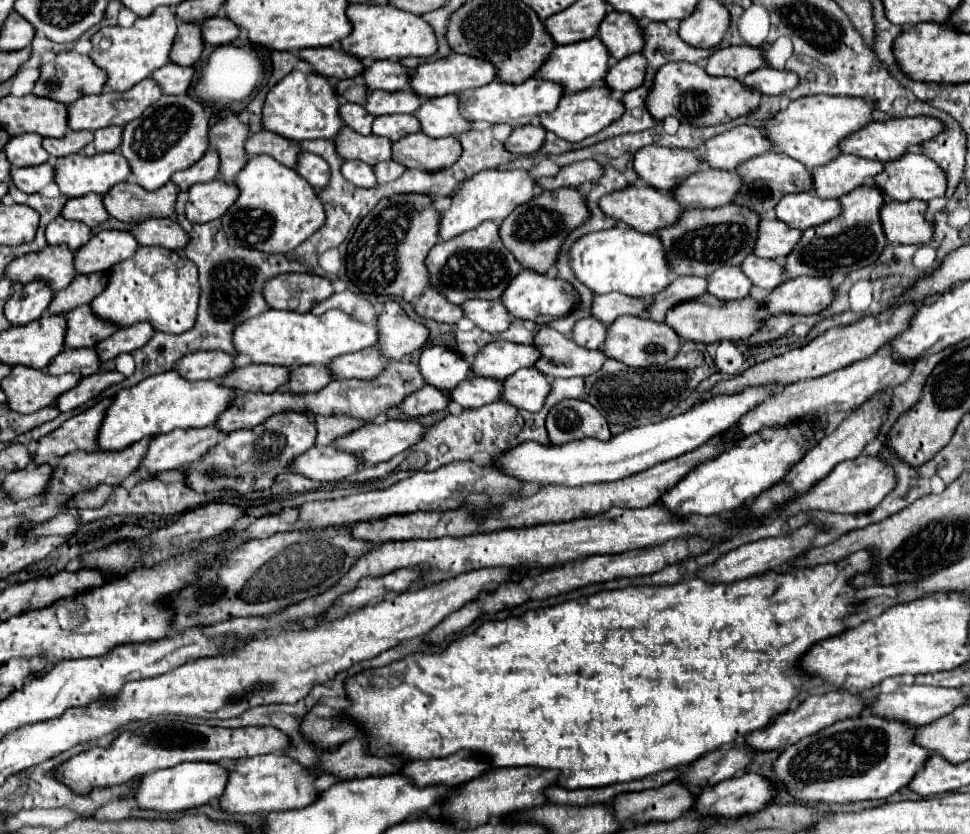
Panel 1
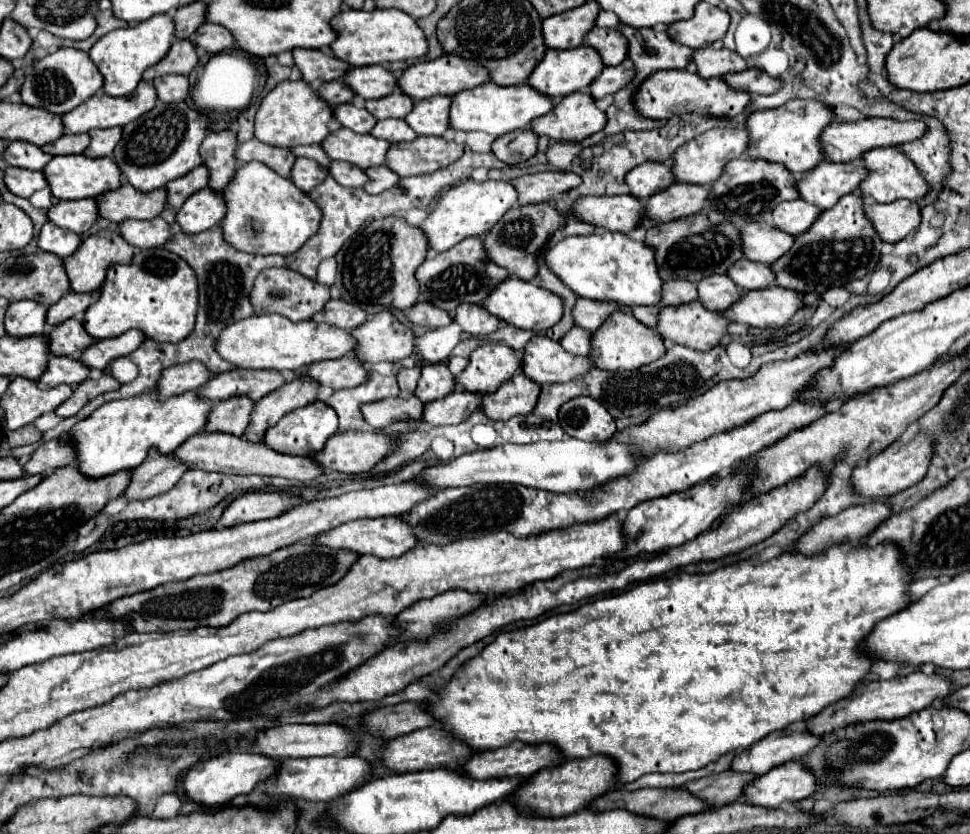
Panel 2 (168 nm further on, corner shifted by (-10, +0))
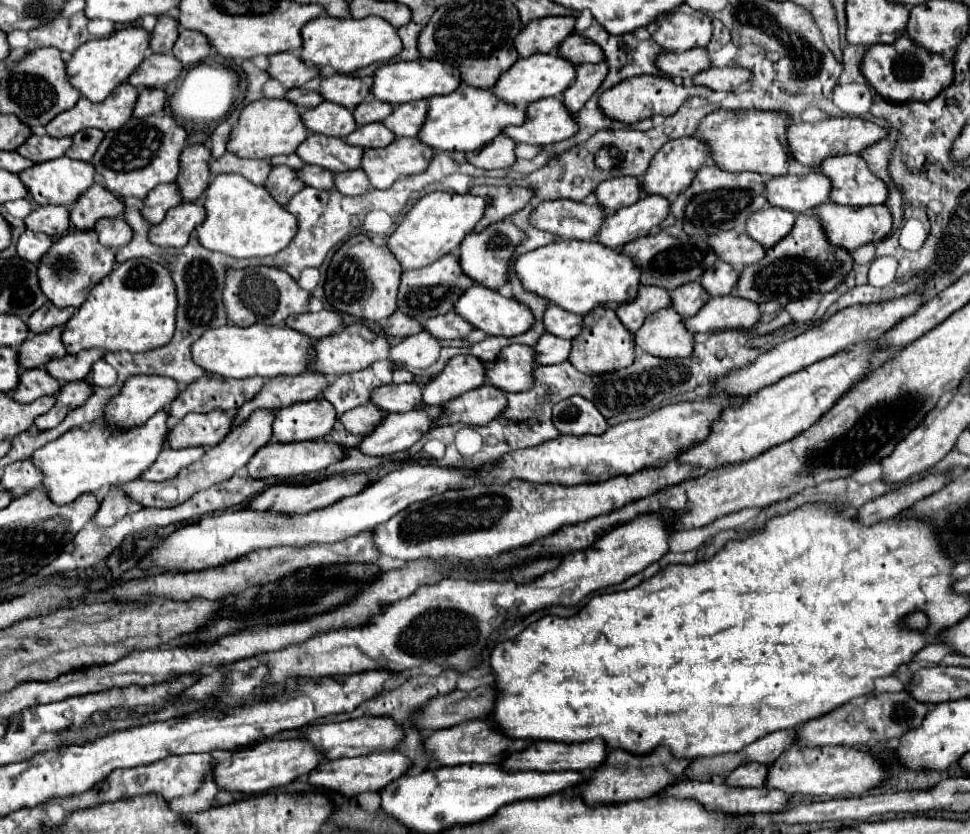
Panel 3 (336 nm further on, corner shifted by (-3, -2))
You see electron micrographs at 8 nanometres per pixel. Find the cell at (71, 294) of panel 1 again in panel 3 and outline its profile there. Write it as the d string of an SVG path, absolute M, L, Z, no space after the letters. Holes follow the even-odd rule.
M44 303L44 307L40 307L38 311L34 311L28 319L28 331L32 333L44 333L50 331L52 327L62 327L74 313L74 307L68 309L58 309L52 303Z

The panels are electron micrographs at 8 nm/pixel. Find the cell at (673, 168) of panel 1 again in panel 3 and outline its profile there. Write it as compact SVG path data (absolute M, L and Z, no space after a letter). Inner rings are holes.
M620 177L600 183L594 191L594 197L606 213L614 213L622 207L634 205L640 199L640 193L640 181L636 177Z

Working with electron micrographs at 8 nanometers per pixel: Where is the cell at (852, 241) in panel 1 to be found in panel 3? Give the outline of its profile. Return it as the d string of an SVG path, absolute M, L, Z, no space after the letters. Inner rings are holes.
M798 213L792 231L774 247L770 247L760 263L748 265L740 271L740 279L732 295L742 295L742 299L764 303L776 301L786 305L794 299L804 299L816 293L832 291L844 275L852 271L852 257L848 251L832 247L826 239L826 233L814 213Z

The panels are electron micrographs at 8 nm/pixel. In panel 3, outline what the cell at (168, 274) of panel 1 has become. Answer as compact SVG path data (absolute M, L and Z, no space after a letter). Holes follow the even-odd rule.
M130 259L118 265L118 269L114 269L90 291L90 297L86 299L84 307L80 307L64 325L62 343L70 355L76 355L84 349L102 349L106 353L118 351L144 353L166 345L174 335L174 327L176 327L176 289L170 271L150 259Z

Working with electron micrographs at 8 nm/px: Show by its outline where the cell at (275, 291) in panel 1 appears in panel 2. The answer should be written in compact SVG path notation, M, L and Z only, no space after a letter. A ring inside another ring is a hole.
M273 267L273 269L265 269L263 273L259 273L249 299L255 307L255 313L259 313L259 315L261 313L279 313L291 321L303 321L303 319L311 319L315 313L319 313L325 307L325 303L329 301L329 287L319 285L317 281L311 281L291 269Z

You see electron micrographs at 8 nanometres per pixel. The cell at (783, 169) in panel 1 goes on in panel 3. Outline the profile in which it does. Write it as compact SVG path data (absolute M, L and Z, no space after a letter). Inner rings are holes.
M704 165L696 171L692 185L682 191L672 203L670 213L682 225L688 235L712 235L716 231L728 231L742 227L744 221L756 211L766 207L764 197L764 177L744 171L744 173L726 173L716 165Z

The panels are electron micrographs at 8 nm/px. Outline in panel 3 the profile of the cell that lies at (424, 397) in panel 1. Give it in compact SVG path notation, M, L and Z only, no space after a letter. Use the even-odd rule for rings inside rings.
M368 403L368 405L360 405L352 411L346 411L340 417L340 423L352 435L368 435L380 425L382 419L384 419L384 413L380 409L376 411L376 407L372 403Z

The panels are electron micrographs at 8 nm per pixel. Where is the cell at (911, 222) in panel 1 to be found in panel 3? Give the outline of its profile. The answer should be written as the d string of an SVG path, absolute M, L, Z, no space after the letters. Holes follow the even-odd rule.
M824 203L816 211L816 217L824 221L828 241L836 247L852 251L860 245L884 239L892 229L890 211L880 207L844 207L836 203Z

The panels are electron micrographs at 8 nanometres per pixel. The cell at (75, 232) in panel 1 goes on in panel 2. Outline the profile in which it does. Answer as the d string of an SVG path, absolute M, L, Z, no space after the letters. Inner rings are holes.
M45 223L39 235L39 249L55 253L59 257L69 257L81 245L81 237L77 233L67 233L67 229L59 229L57 225Z

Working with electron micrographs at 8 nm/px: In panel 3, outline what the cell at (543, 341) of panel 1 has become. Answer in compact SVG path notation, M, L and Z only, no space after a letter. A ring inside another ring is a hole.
M508 345L504 347L496 361L492 361L486 369L486 379L492 387L498 387L506 393L528 391L532 387L534 377L534 351L526 345Z

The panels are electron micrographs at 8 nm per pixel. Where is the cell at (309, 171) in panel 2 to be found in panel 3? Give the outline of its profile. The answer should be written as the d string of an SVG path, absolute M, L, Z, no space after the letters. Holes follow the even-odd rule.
M274 167L268 175L268 181L264 183L264 189L282 205L286 207L286 203L290 201L290 197L294 193L298 193L304 187L304 183L296 177L294 169L288 167Z

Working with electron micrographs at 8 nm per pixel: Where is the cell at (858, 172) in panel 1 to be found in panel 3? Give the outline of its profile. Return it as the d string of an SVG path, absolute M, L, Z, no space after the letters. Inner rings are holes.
M810 171L806 175L772 177L764 181L764 187L772 207L780 207L792 213L804 213L822 205L828 201L832 189L828 177L818 171Z

